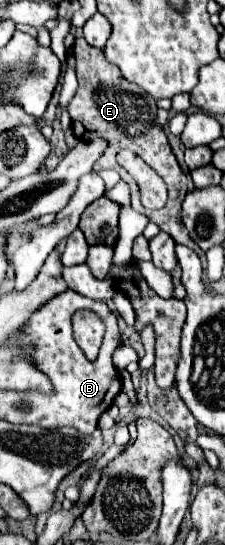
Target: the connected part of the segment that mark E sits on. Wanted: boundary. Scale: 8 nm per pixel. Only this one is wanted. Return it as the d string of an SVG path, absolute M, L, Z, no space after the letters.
M80 34L76 36L72 54L76 58L76 74L78 74L78 90L66 108L72 118L72 130L74 130L74 124L82 124L82 130L84 130L82 134L88 134L88 140L104 138L108 142L108 148L100 156L100 160L94 164L94 170L100 172L104 168L114 168L120 172L120 166L116 164L116 154L126 148L126 150L132 150L134 154L138 154L154 172L158 172L160 178L168 186L166 206L162 210L146 210L140 202L136 202L136 192L132 190L132 208L136 212L142 212L144 216L148 216L148 220L158 224L160 230L166 230L174 238L176 244L184 244L184 246L192 248L200 256L205 271L207 267L205 252L202 252L192 242L192 238L188 236L188 232L182 224L182 218L180 218L180 208L182 208L182 202L186 196L186 174L180 170L162 126L154 122L156 120L154 98L148 96L148 92L144 92L140 86L124 80L120 70L104 58L104 52L88 46L84 36L80 36Z

